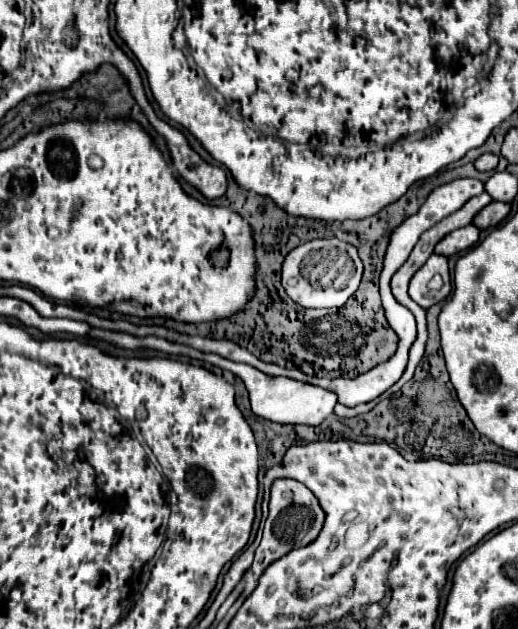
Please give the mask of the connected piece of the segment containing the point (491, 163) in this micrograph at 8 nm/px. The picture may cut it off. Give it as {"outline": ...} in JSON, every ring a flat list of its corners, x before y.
{"outline":[[481,154,477,160,475,160,475,168,485,172,485,170,495,170,497,168,497,162,499,158,495,154]]}

